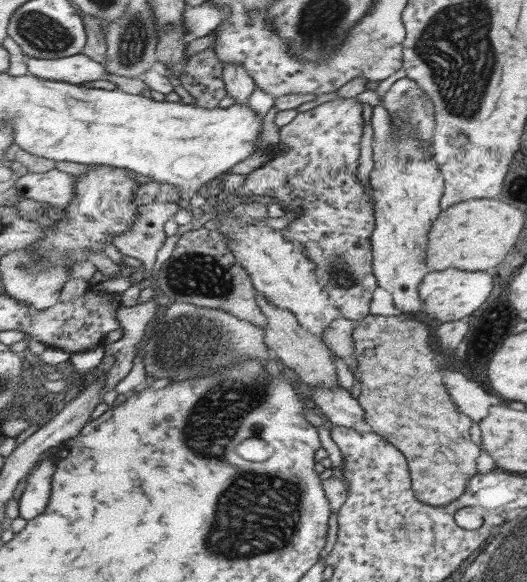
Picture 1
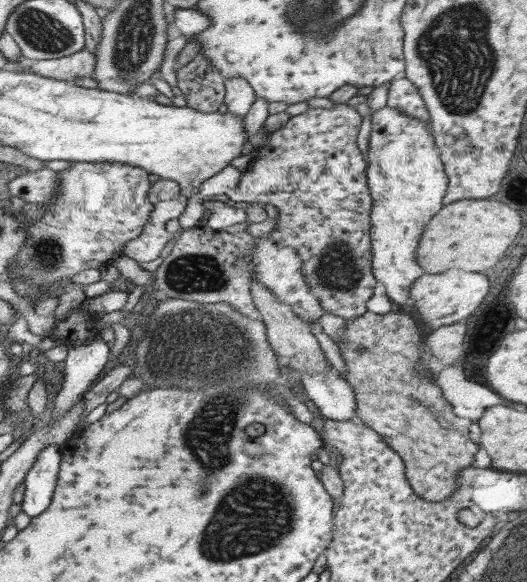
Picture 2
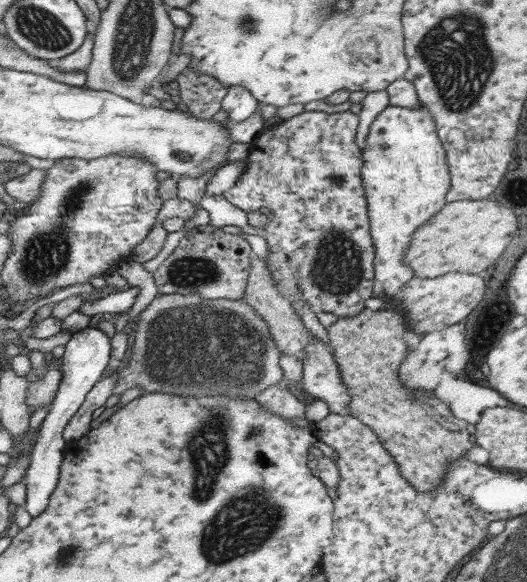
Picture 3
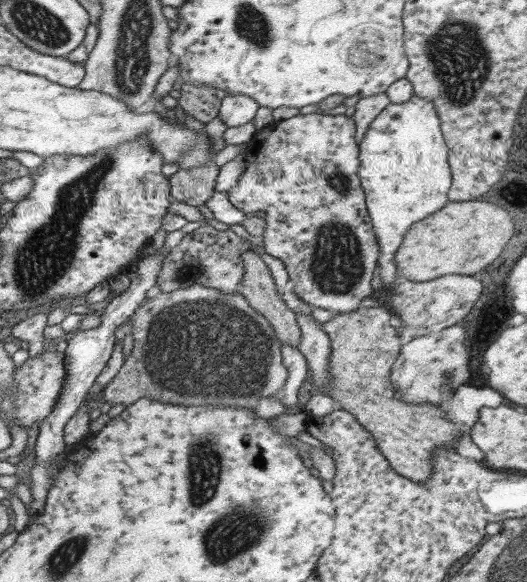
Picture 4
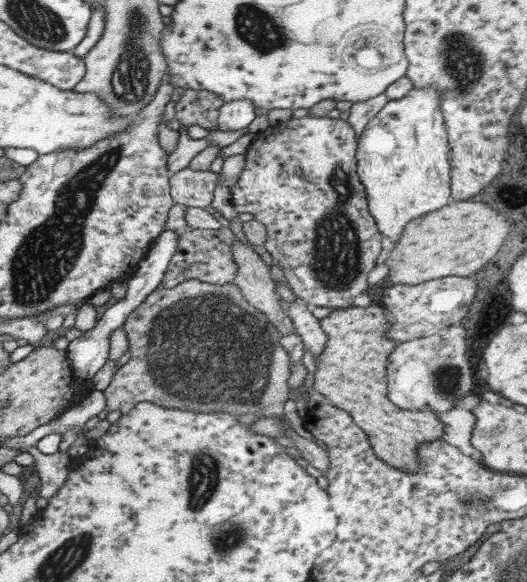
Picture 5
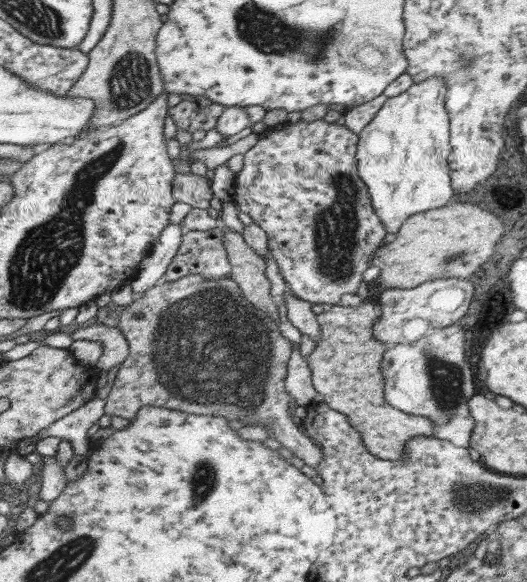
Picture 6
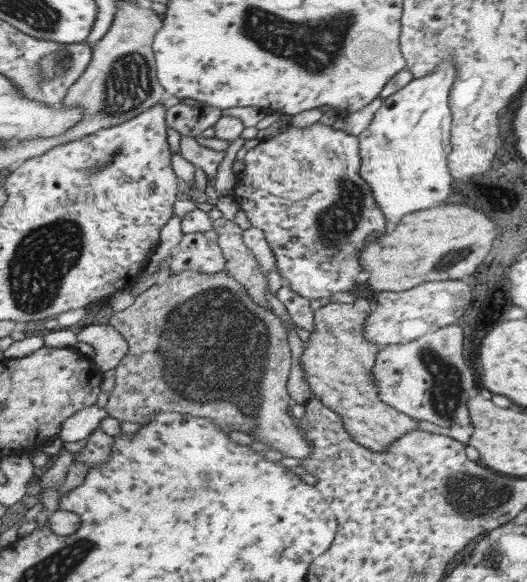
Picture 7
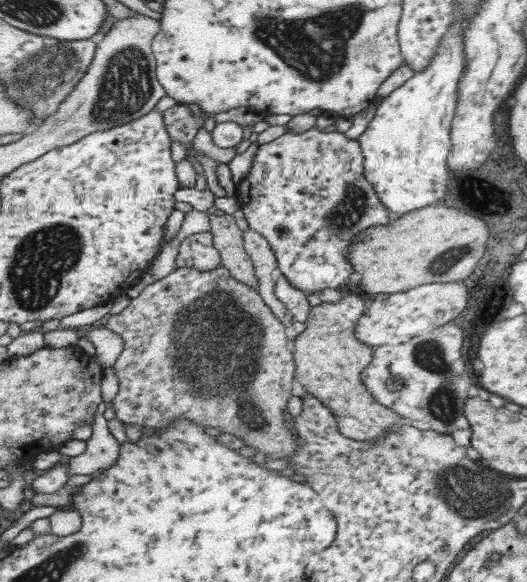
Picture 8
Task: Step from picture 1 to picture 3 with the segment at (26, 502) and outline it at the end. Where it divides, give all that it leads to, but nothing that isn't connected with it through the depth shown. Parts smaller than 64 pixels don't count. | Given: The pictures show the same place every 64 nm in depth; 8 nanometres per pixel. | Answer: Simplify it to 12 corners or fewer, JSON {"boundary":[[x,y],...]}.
{"boundary":[[75,332],[25,476],[31,518],[59,486],[63,430],[103,380],[111,336]]}

